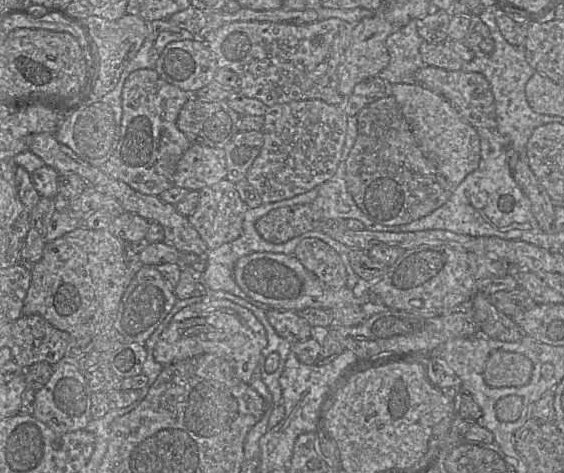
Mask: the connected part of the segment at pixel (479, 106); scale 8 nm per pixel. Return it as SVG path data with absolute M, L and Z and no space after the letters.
M424 66L415 72L416 84L443 97L473 128L496 128L496 113L491 86L477 72L449 71L434 66Z

